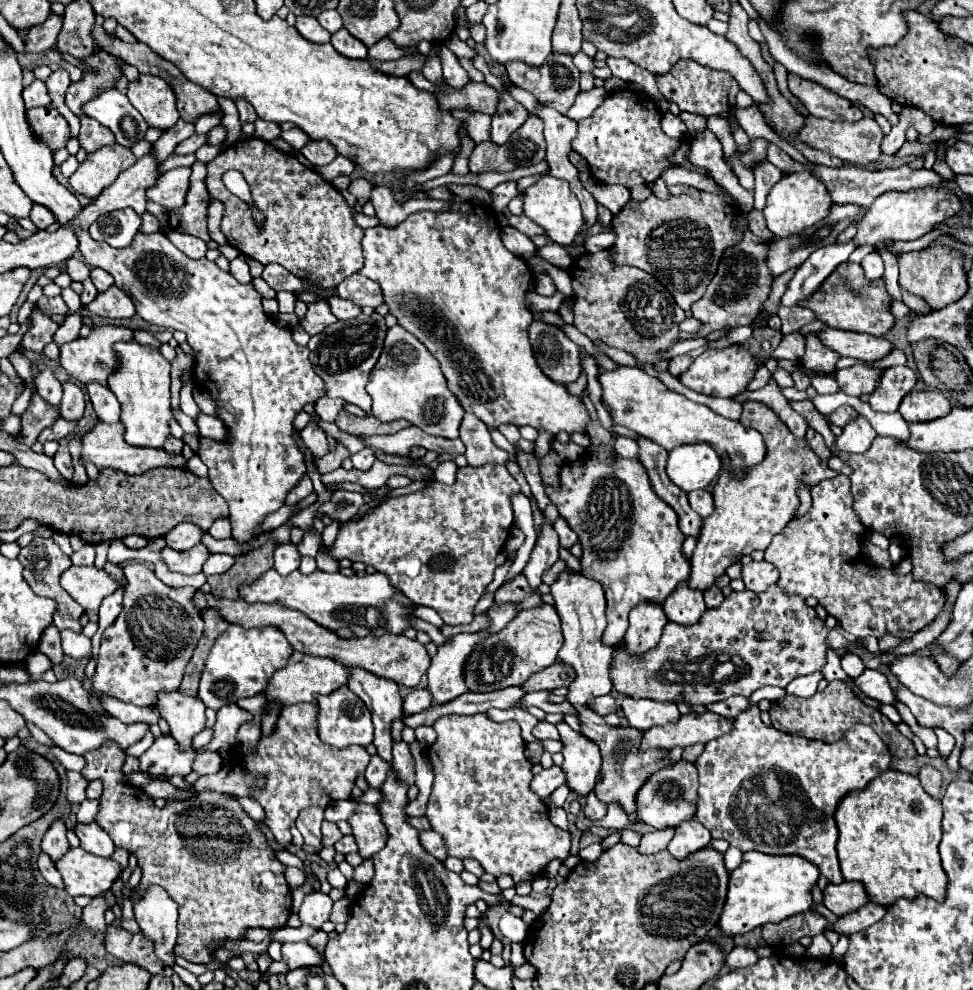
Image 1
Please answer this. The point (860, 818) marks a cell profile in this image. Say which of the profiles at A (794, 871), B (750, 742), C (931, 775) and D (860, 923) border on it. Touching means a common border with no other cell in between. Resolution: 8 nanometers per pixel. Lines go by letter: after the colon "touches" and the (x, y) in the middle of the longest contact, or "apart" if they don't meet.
A: apart
B: touches (836, 823)
C: touches (925, 790)
D: touches (877, 904)

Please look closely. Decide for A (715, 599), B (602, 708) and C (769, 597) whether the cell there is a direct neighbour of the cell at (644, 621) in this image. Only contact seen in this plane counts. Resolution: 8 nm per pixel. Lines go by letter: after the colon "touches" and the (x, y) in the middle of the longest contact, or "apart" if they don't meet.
A: apart
B: apart
C: touches (648, 649)

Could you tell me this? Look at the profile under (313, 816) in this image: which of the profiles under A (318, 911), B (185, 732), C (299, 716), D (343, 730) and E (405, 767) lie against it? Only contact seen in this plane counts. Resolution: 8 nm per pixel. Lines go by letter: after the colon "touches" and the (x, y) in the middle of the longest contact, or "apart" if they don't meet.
A: apart
B: apart
C: touches (307, 806)
D: apart
E: apart

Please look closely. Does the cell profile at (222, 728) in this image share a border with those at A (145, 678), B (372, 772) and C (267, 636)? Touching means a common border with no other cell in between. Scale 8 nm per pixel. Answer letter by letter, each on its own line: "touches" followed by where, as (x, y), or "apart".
A: apart
B: apart
C: touches (226, 705)

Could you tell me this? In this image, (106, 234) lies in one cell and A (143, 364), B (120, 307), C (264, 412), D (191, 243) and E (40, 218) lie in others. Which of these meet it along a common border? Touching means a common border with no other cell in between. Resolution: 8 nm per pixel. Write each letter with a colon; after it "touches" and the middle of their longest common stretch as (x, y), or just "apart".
A: apart
B: apart
C: touches (108, 243)
D: apart
E: apart

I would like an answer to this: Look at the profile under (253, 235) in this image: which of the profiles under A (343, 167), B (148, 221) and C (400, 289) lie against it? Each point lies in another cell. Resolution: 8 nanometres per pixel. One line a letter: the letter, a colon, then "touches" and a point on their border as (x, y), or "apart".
A: touches (321, 176)
B: apart
C: touches (362, 251)

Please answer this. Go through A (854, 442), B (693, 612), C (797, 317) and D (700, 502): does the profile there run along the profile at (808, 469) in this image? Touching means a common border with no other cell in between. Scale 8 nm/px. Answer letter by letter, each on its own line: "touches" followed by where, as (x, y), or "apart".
A: apart
B: touches (693, 586)
C: apart
D: touches (714, 506)

